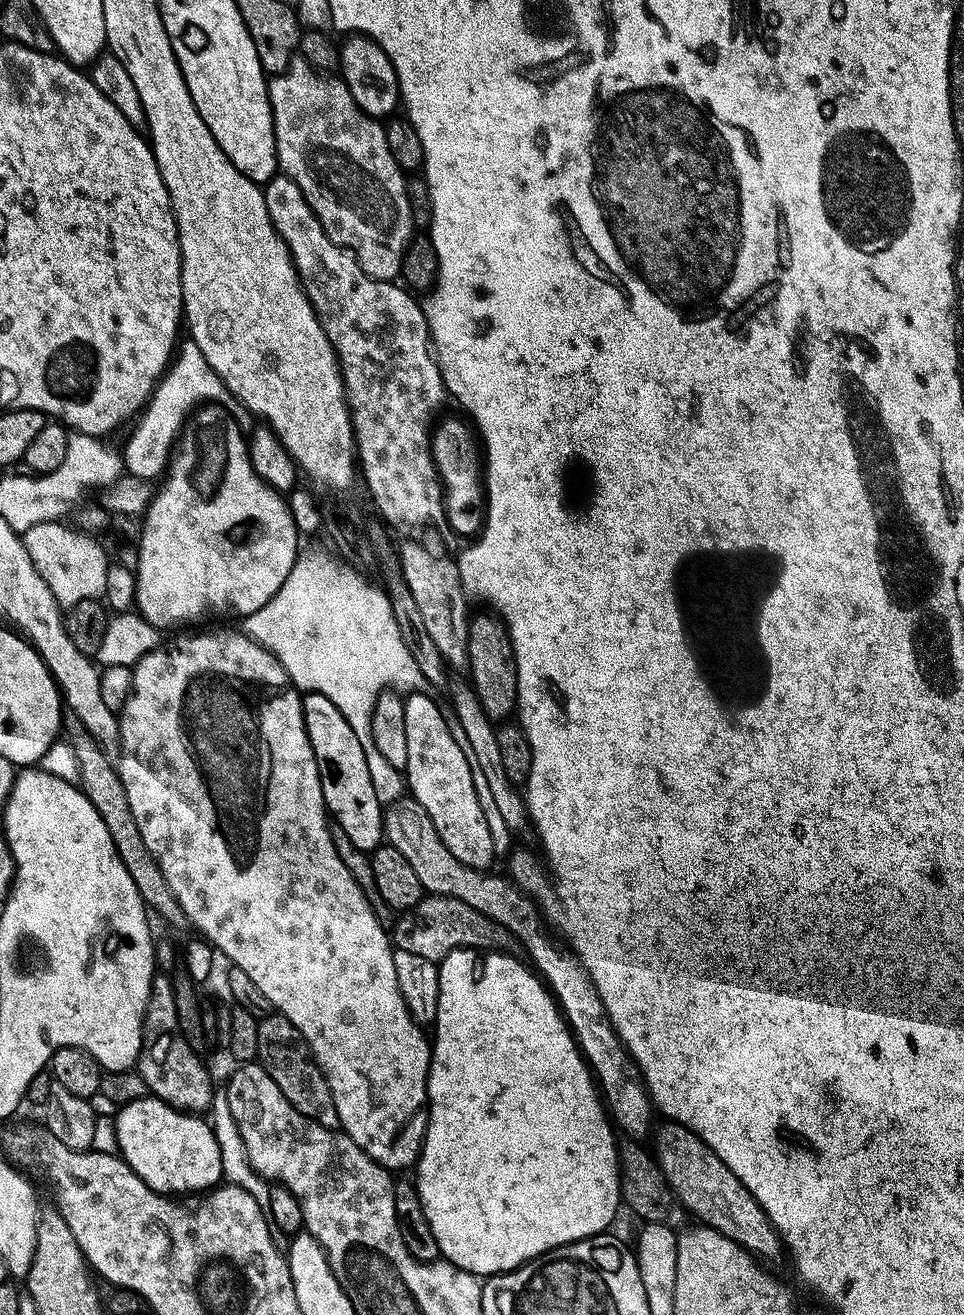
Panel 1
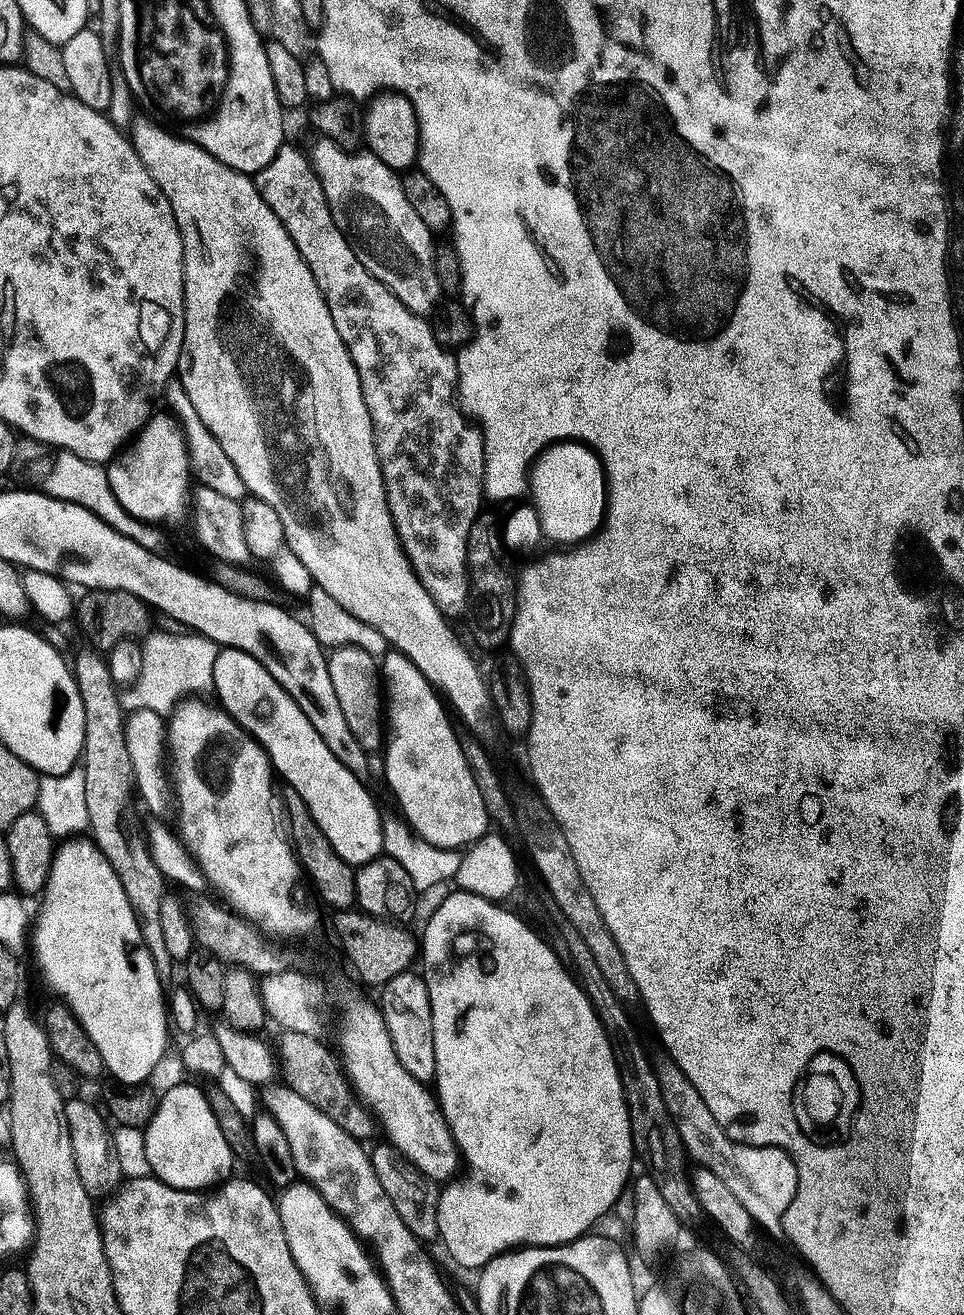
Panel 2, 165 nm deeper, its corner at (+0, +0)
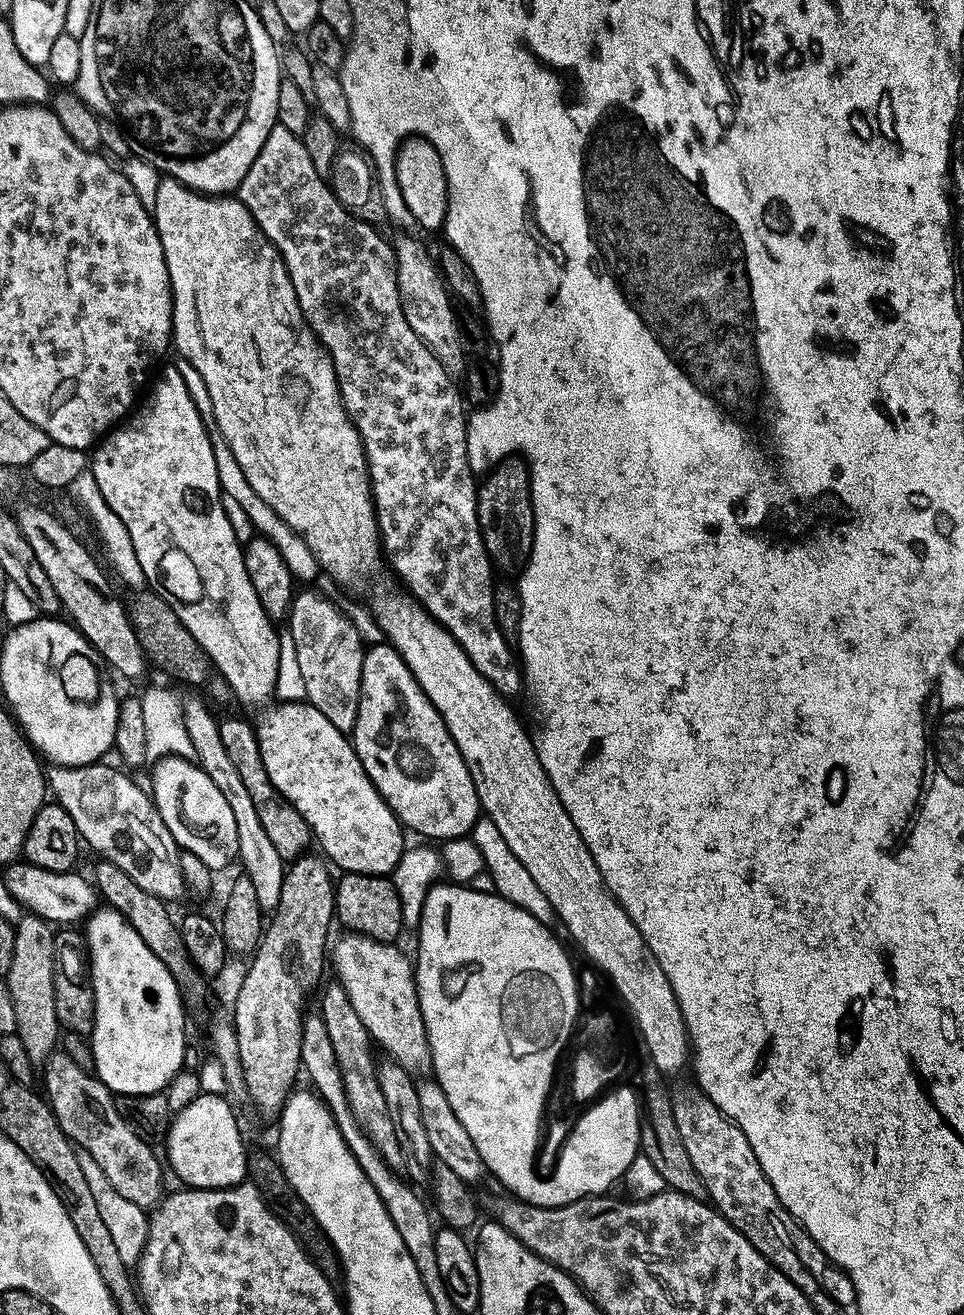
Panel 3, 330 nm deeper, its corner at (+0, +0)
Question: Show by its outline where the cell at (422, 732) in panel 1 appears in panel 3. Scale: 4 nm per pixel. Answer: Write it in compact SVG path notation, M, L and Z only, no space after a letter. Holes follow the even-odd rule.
M380 642L377 648L369 647L364 654L362 694L354 743L366 774L374 782L380 797L392 807L393 814L405 829L413 828L420 836L447 842L467 837L481 821L482 809L474 778L470 778L470 770L442 714L438 714L414 674L406 666L406 662L387 642Z

